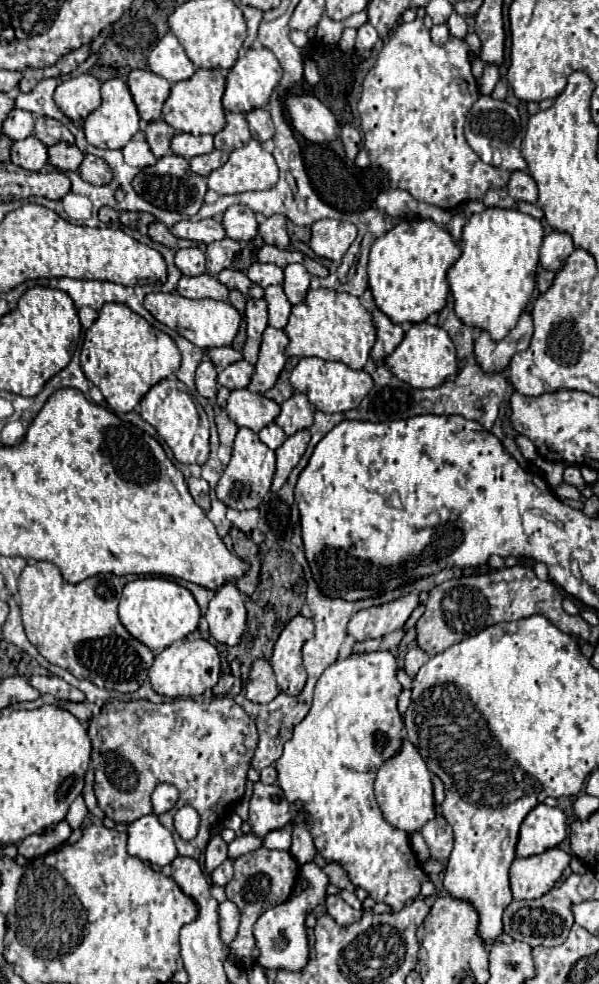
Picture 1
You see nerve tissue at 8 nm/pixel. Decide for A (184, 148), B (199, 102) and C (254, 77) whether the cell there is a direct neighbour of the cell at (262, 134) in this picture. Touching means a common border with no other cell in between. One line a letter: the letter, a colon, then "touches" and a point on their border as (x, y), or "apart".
A: apart
B: apart
C: touches (255, 109)

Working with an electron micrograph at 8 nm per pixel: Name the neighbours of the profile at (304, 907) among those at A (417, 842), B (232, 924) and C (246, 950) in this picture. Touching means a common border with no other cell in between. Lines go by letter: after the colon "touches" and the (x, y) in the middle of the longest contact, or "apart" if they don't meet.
A: apart
B: apart
C: touches (258, 920)

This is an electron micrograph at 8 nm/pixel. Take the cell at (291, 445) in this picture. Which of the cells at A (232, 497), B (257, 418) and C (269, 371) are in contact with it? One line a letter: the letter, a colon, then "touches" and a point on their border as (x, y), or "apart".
A: touches (275, 470)
B: apart
C: apart

